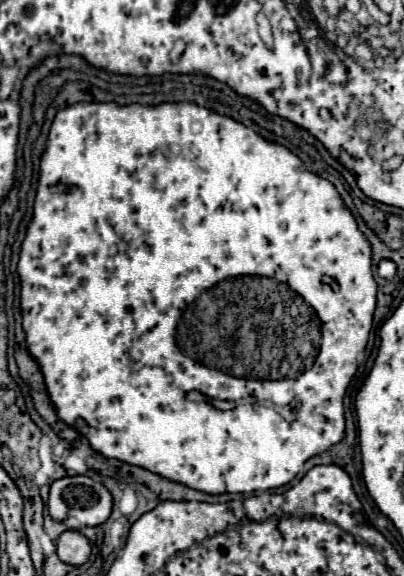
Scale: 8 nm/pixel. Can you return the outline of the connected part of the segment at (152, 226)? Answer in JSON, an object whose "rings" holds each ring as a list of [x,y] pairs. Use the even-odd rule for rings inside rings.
{"rings":[[[77,103],[77,105],[61,109],[55,115],[55,121],[53,121],[51,131],[49,131],[47,151],[41,157],[41,177],[39,177],[39,187],[37,187],[37,197],[35,197],[33,221],[27,229],[27,237],[23,241],[21,259],[19,259],[17,269],[19,269],[19,275],[21,275],[21,313],[23,313],[23,329],[25,329],[25,335],[27,335],[27,349],[43,369],[47,391],[49,391],[49,397],[51,397],[51,401],[57,409],[57,415],[67,425],[73,425],[79,433],[85,433],[91,447],[95,451],[99,451],[101,455],[111,457],[111,459],[119,459],[119,461],[125,461],[125,463],[131,463],[131,465],[143,467],[143,469],[149,469],[149,471],[153,471],[161,477],[167,477],[171,481],[179,481],[187,487],[193,487],[193,489],[199,489],[199,491],[205,491],[205,493],[211,493],[211,495],[253,493],[253,491],[265,491],[265,489],[275,489],[275,487],[287,485],[301,471],[303,463],[309,457],[327,451],[331,445],[339,443],[345,437],[343,397],[345,397],[345,391],[347,391],[347,387],[349,387],[349,383],[351,383],[351,379],[357,371],[357,355],[367,345],[369,331],[371,331],[371,325],[373,325],[373,313],[375,313],[375,305],[377,305],[377,299],[375,299],[377,283],[375,283],[373,273],[371,273],[371,247],[369,247],[367,239],[363,237],[363,233],[357,229],[357,221],[351,215],[351,211],[343,205],[337,189],[329,181],[317,177],[315,173],[305,171],[301,167],[301,159],[297,155],[293,155],[289,149],[285,149],[277,143],[265,141],[253,129],[249,129],[249,127],[245,127],[245,125],[241,125],[241,123],[229,119],[229,117],[217,115],[217,113],[213,113],[205,107],[199,107],[195,103],[163,103],[163,105],[157,105],[157,107],[145,107],[145,105],[119,107],[117,103]],[[173,327],[177,327],[175,345],[179,347],[179,351],[177,351],[177,347],[173,347]],[[213,401],[235,401],[237,407],[233,407],[229,411],[221,411],[213,405]]]}

